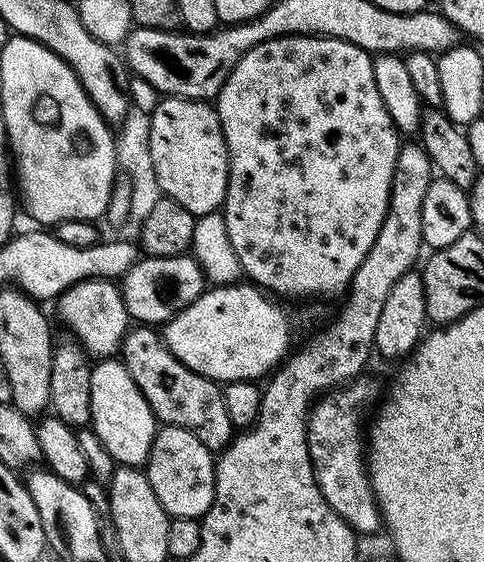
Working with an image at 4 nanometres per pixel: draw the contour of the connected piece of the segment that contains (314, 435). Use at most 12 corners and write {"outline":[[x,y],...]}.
{"outline":[[363,377],[316,399],[307,419],[315,480],[352,531],[381,527],[365,458]]}

